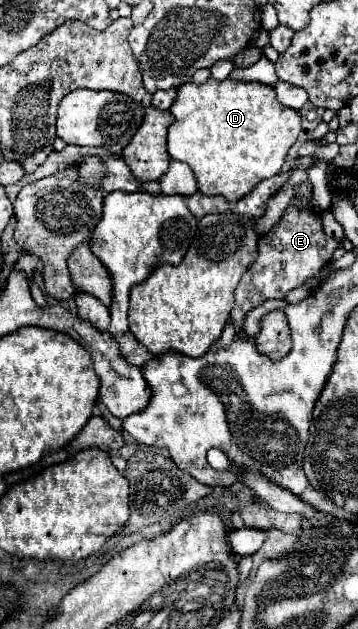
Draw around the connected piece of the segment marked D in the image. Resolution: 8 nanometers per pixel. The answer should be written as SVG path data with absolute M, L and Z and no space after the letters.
M256 81L186 83L178 89L170 113L176 117L168 129L170 157L190 165L204 195L222 195L228 203L236 203L256 183L280 173L284 157L300 133L298 111L278 103L274 87Z

